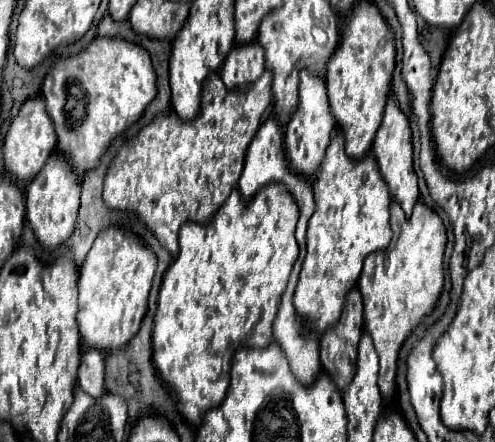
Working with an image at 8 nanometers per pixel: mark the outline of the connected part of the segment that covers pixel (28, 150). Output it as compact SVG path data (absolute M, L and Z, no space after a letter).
M42 96L26 98L4 138L6 170L12 172L18 184L26 186L36 176L36 172L40 172L40 168L46 164L46 158L54 152L54 148L56 148L56 132L52 128L52 120L48 120L44 98Z

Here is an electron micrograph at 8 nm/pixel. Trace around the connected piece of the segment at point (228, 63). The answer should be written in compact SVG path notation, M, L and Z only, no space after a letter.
M260 42L234 44L220 68L220 78L230 88L256 82L264 72L264 60L264 48Z

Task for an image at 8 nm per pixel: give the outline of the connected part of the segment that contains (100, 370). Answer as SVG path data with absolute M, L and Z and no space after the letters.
M86 348L80 358L78 386L92 396L104 394L104 354L96 348Z

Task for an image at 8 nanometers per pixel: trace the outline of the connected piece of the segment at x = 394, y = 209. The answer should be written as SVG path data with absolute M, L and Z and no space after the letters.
M395 200L389 210L392 240L386 250L374 252L364 260L364 268L358 278L358 290L364 300L364 328L372 336L380 358L378 386L386 400L394 398L396 358L402 342L412 332L412 328L426 314L430 314L440 296L444 284L442 260L446 250L446 228L440 216L422 200L416 200L414 212L408 220Z

